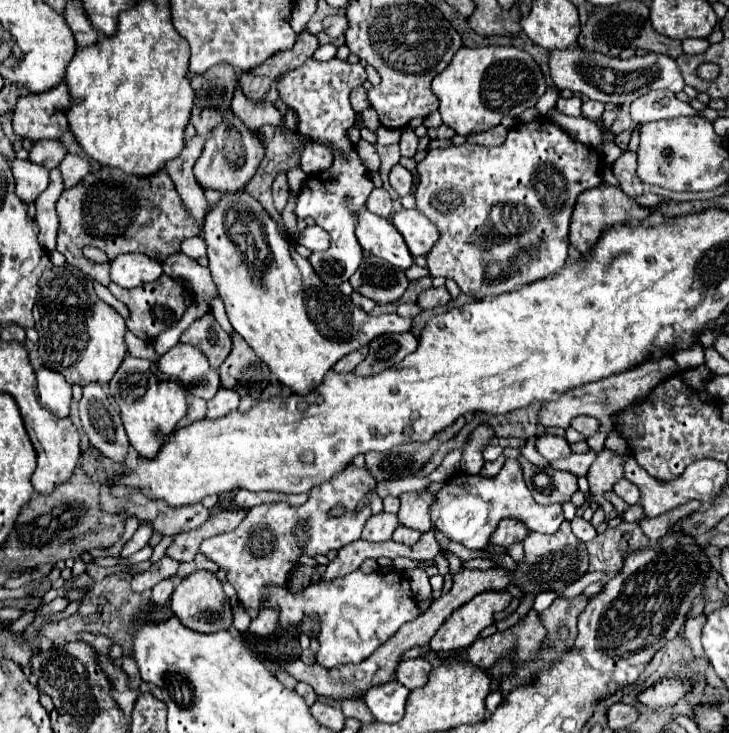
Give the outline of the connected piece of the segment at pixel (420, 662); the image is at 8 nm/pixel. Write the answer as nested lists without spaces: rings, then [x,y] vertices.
[[[406,658],[396,668],[396,680],[404,684],[408,690],[422,688],[428,682],[428,674],[432,670],[432,664],[426,658]]]

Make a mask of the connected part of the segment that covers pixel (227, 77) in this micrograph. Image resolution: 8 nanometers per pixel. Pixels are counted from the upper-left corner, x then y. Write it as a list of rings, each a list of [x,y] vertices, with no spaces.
[[[218,64],[200,76],[192,76],[190,84],[196,88],[192,124],[196,134],[210,136],[212,128],[226,118],[236,86],[236,72],[230,64]]]

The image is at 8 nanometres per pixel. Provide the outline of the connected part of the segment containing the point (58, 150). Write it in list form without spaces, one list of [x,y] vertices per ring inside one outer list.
[[[38,140],[30,150],[30,160],[46,166],[48,170],[56,168],[64,156],[66,156],[66,146],[62,144],[62,140]]]

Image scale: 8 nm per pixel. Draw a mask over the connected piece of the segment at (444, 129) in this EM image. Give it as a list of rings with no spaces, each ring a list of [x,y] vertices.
[[[442,124],[442,126],[438,126],[438,128],[428,128],[428,136],[434,140],[434,138],[438,138],[438,140],[450,140],[452,136],[454,136],[456,132],[452,130],[452,128],[448,128],[446,124]]]

